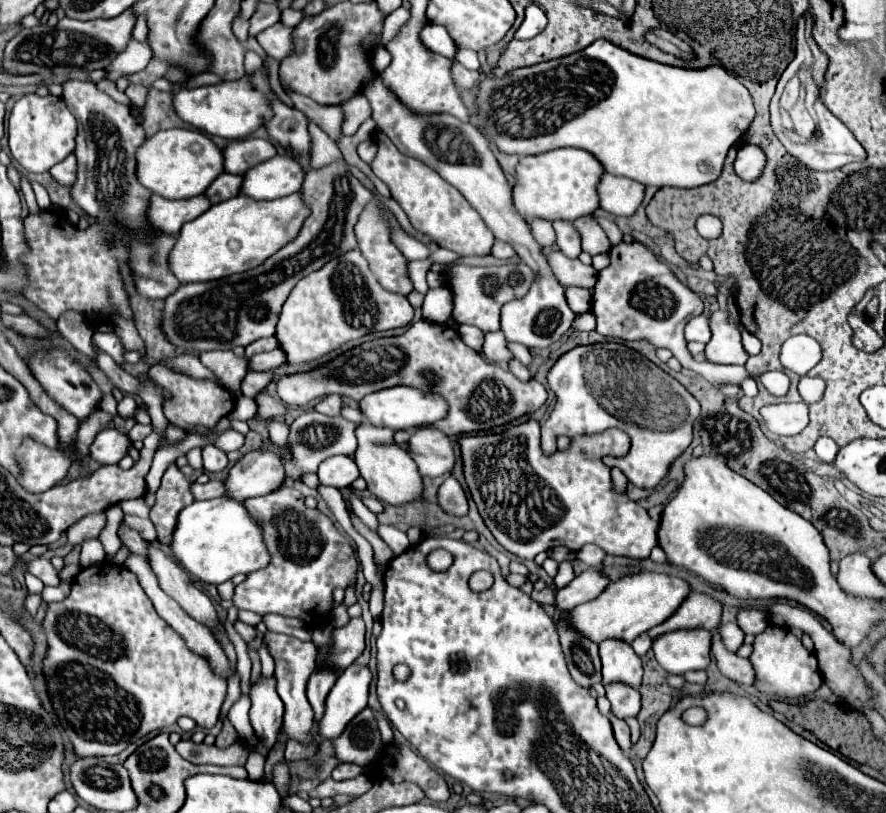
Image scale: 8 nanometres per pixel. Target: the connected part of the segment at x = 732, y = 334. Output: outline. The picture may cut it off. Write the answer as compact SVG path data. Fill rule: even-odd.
M718 308L710 312L710 332L712 332L712 338L704 350L708 362L736 364L736 366L746 364L748 354L742 348L738 324L730 318L728 310Z

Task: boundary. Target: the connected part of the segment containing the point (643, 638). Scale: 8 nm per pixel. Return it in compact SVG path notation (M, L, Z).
M647 633L641 634L631 643L632 648L640 657L645 655L651 649L651 645L652 640Z

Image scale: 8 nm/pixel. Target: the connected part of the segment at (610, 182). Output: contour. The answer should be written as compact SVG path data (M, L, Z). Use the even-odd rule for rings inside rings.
M602 174L598 182L598 198L602 210L614 216L632 216L642 204L644 186L634 180Z

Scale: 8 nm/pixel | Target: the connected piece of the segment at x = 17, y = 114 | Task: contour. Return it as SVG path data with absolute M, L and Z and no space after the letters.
M26 94L14 104L10 112L8 138L10 152L22 168L26 168L28 172L46 172L74 150L76 120L62 98L50 94L48 96Z

